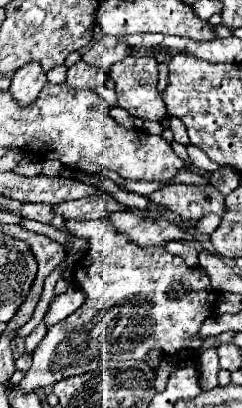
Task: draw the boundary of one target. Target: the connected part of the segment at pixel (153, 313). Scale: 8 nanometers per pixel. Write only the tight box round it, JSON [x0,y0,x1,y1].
[20,219,218,389]

